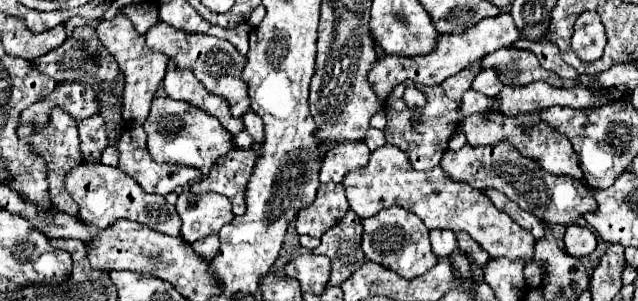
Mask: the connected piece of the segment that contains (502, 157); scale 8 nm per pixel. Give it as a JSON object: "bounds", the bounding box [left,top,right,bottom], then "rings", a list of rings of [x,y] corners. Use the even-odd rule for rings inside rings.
{"bounds":[442,141,596,225],"rings":[[[502,141],[496,147],[472,147],[464,145],[460,151],[446,151],[442,157],[442,169],[448,177],[456,181],[464,181],[472,185],[474,189],[496,189],[504,195],[508,195],[514,203],[518,203],[524,211],[532,211],[538,219],[556,225],[570,225],[576,219],[580,219],[588,211],[596,211],[596,201],[592,199],[588,185],[584,185],[580,179],[572,177],[556,177],[548,175],[534,159],[524,157],[514,145]]]}

